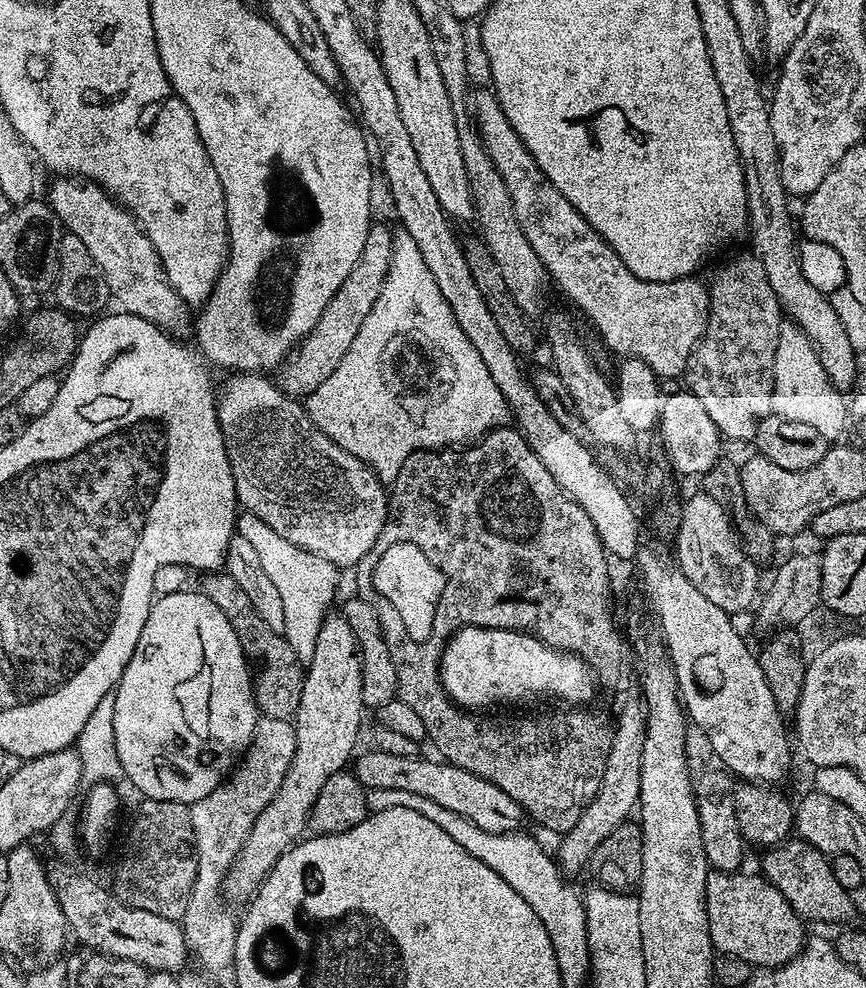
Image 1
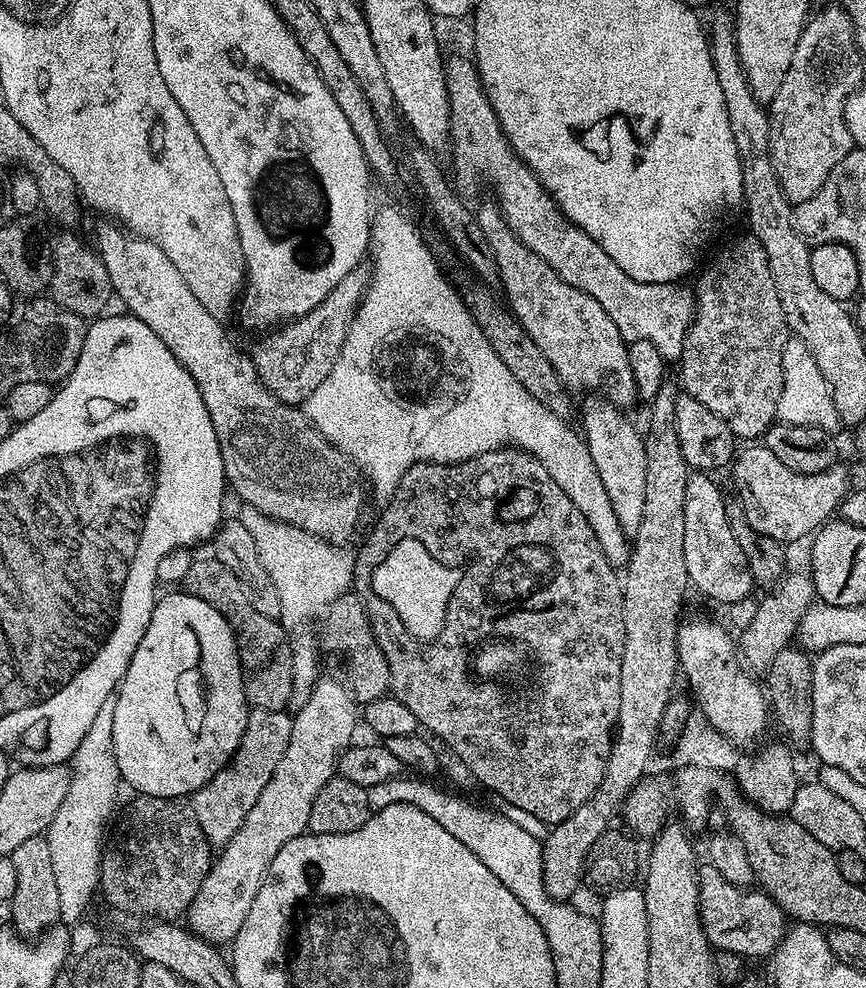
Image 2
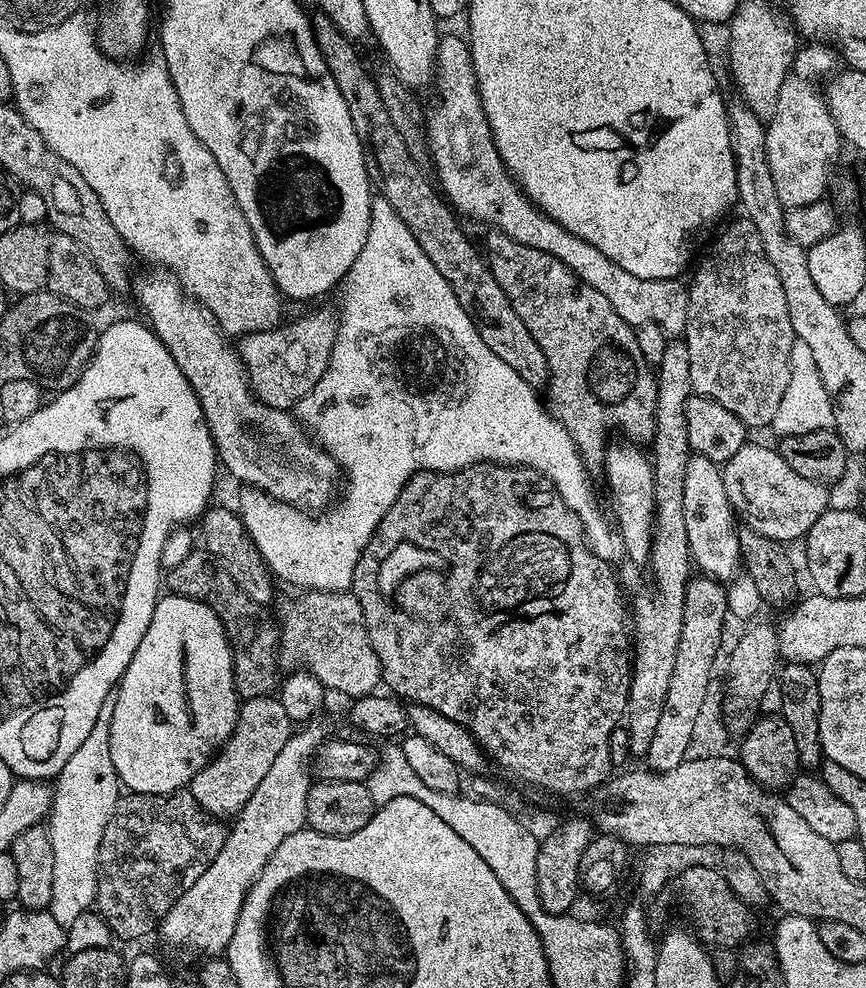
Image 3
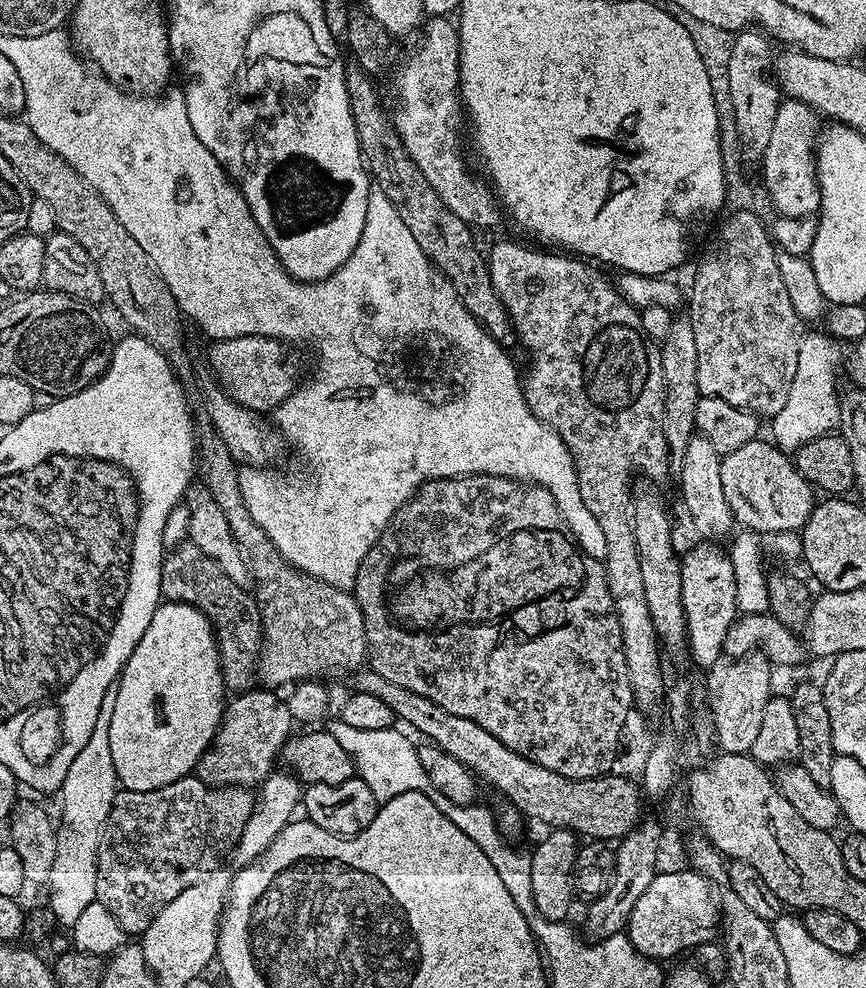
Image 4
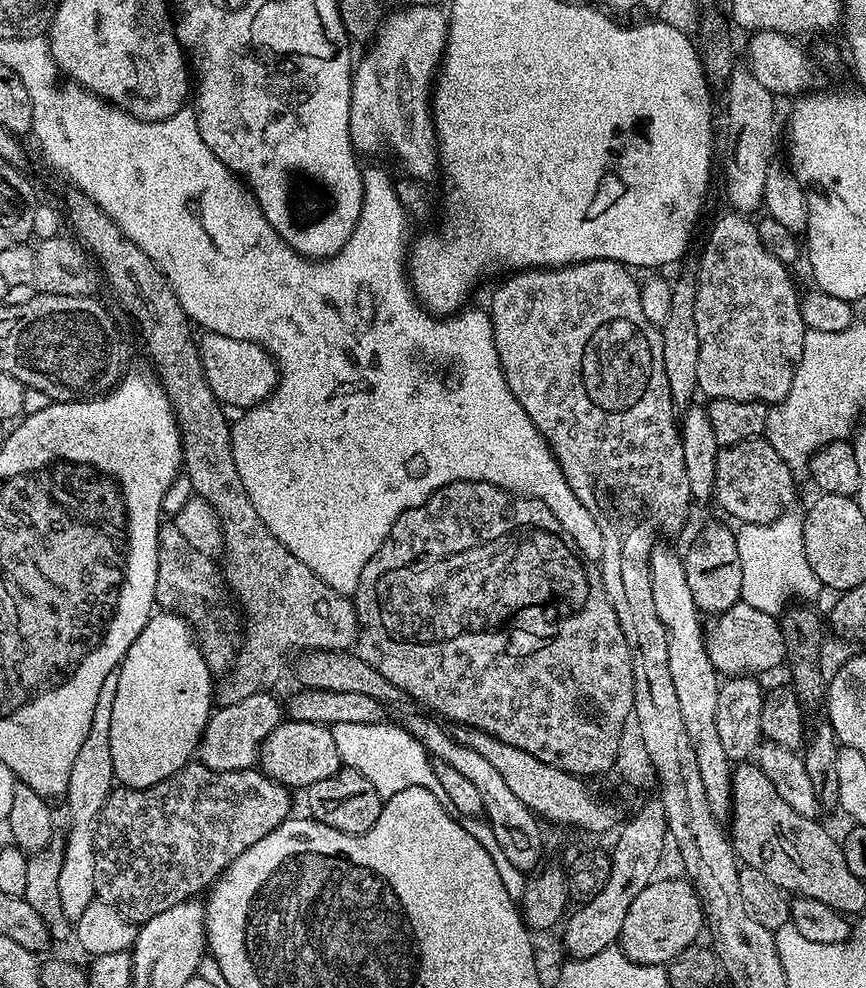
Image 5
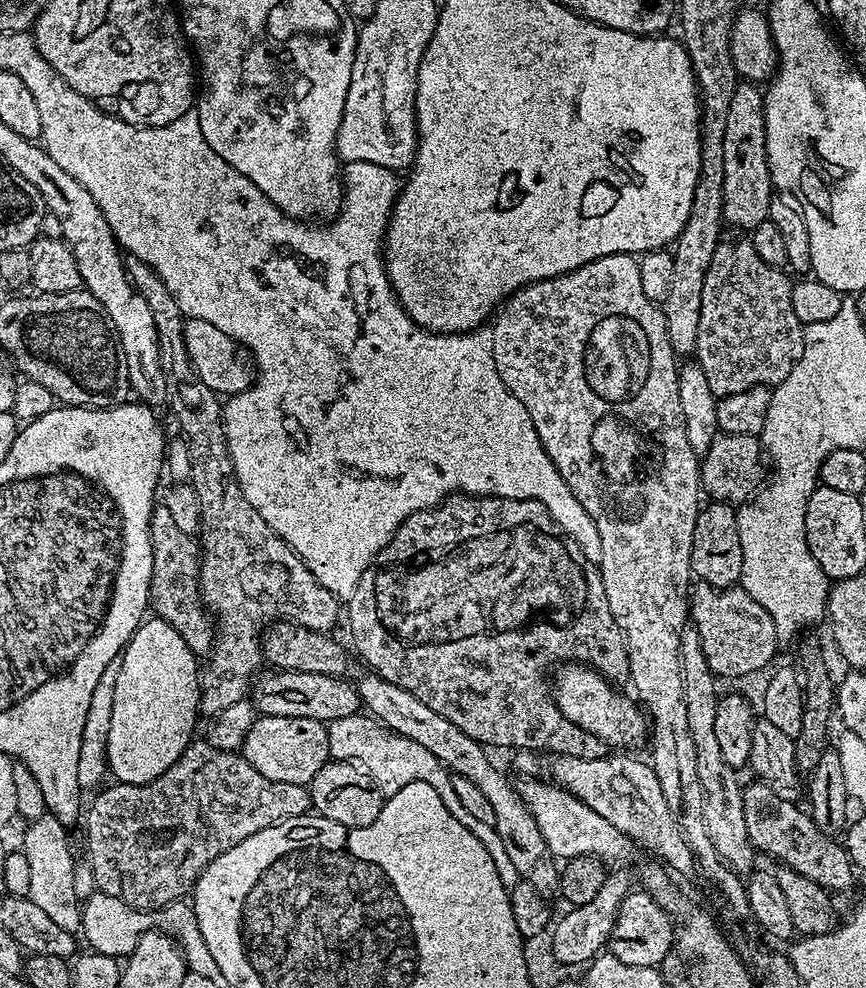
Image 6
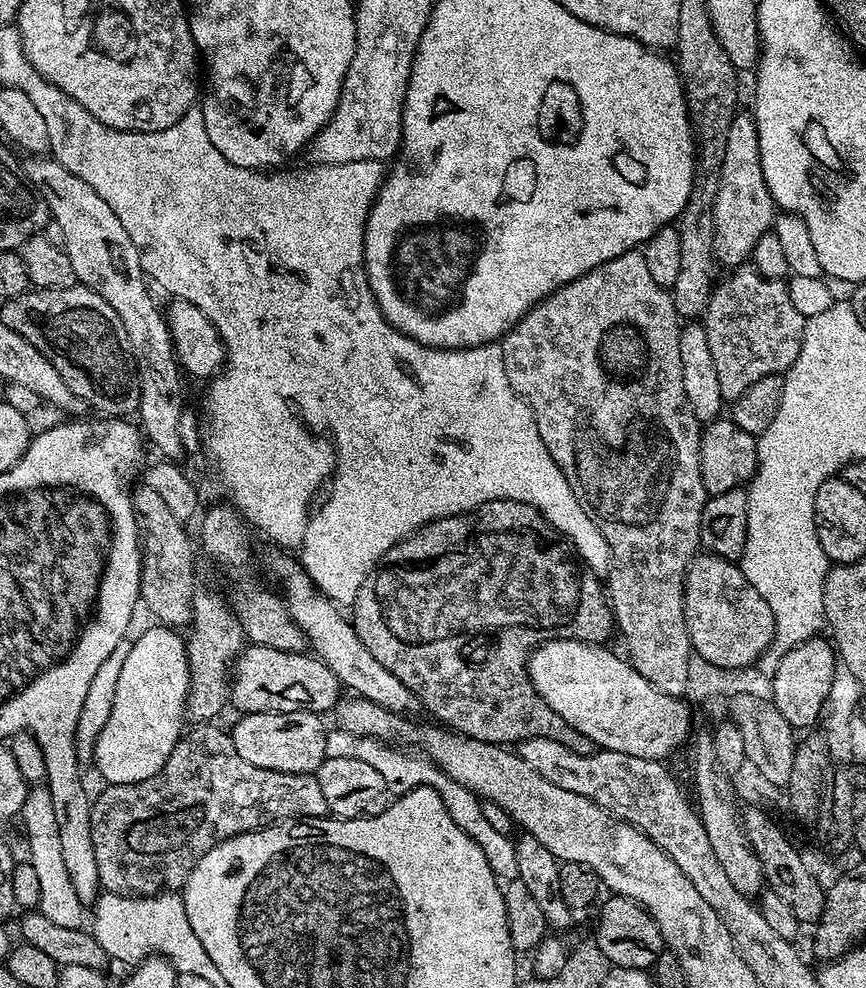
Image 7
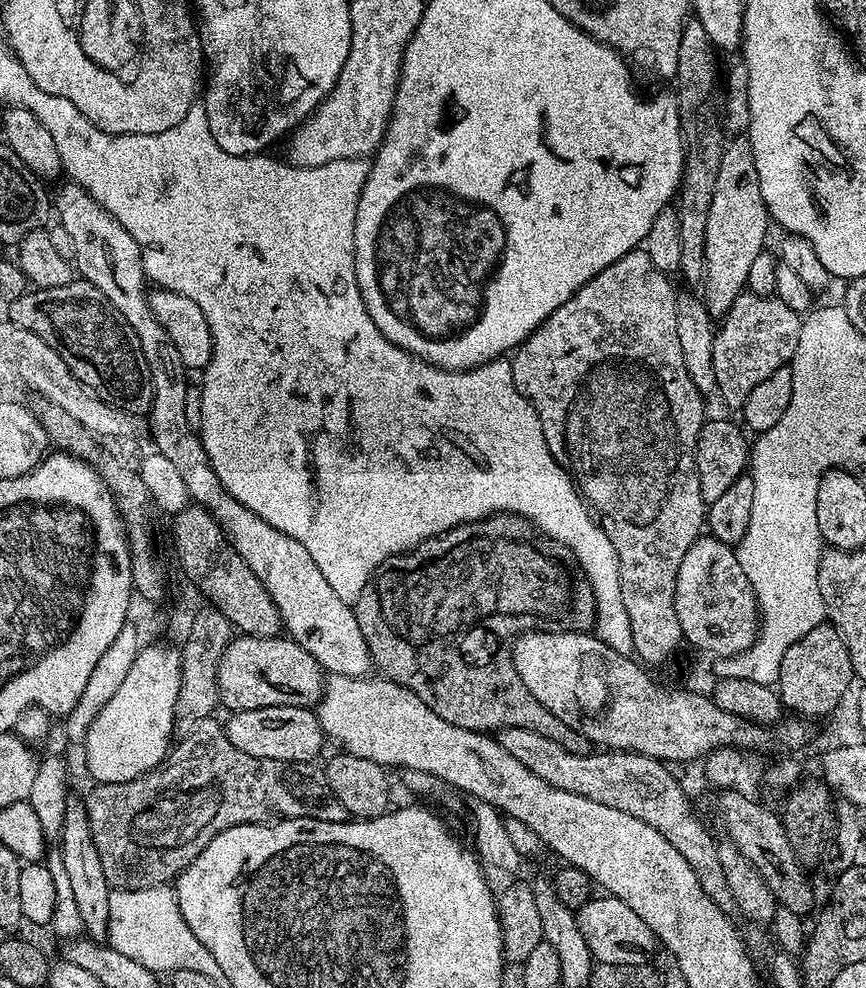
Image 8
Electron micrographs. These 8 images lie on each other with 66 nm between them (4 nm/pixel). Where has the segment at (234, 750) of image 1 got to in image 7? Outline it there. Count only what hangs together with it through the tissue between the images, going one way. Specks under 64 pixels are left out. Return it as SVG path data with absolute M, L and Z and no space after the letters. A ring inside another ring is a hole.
M167 626L152 627L156 628L146 629L136 641L131 641L126 662L122 662L118 688L114 690L114 710L110 710L110 718L106 718L102 734L98 734L94 765L108 784L133 784L158 774L180 741L186 724L184 703L188 697L188 650L185 637Z

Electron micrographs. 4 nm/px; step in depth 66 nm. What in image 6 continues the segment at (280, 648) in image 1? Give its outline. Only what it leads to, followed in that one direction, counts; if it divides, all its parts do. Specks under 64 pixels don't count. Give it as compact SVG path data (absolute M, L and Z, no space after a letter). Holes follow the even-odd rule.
M162 502L152 509L148 533L152 547L152 577L148 587L151 611L159 619L174 626L178 634L182 634L182 642L190 646L195 656L203 657L214 640L214 620L200 599L200 554L197 541L177 526L170 510L166 510Z

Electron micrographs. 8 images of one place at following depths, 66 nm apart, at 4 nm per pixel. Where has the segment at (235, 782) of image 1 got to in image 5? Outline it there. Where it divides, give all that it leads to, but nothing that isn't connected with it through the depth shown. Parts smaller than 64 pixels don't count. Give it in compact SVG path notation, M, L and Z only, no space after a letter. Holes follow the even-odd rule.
M271 691L250 694L234 706L217 707L206 722L206 730L200 739L199 763L215 772L233 772L243 768L256 768L264 739L280 725L282 704L272 697ZM281 712L281 713L280 713Z

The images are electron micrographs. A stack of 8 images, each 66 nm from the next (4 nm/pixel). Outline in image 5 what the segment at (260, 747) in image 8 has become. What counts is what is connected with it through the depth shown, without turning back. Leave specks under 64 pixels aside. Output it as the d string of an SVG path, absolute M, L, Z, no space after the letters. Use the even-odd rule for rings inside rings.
M291 718L281 719L280 725L264 739L258 764L264 775L289 790L307 790L314 782L322 782L322 778L330 778L342 768L329 725Z

